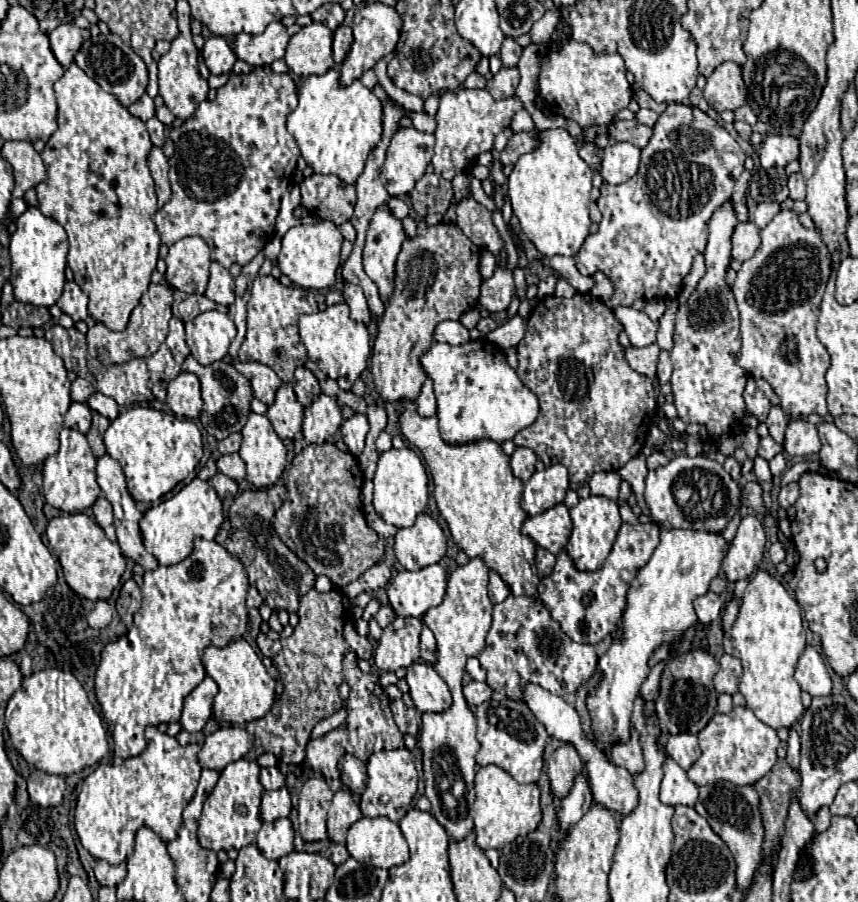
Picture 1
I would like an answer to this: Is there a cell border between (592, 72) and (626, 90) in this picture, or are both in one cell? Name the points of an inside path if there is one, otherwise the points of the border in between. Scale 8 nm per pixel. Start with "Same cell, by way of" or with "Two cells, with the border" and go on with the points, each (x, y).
Same cell, by way of (608, 89)

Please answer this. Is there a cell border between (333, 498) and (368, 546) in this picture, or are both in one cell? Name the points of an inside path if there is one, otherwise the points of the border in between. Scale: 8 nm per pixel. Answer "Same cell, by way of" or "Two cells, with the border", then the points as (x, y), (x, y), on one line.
Same cell, by way of (350, 523)

